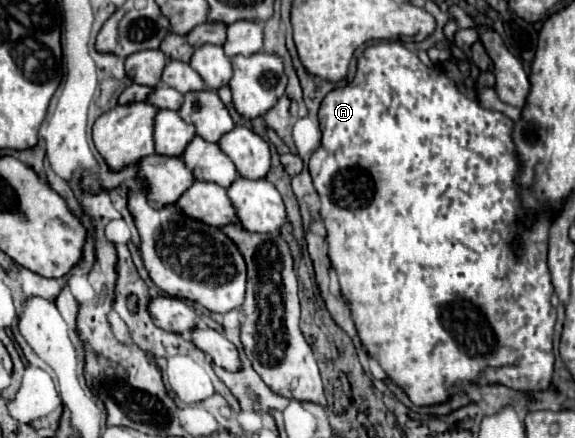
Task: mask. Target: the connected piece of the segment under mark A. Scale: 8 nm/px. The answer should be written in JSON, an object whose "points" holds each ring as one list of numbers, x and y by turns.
{"points":[[380,41,364,49,358,57,356,77,344,87,332,89,318,111,322,145,312,153,308,169,314,189,320,197,320,215,326,227,326,243,330,263,340,279,342,295,352,313,358,337,364,343,368,355,372,355,386,375,400,385,414,405,432,405,448,399,448,387,456,383,476,381,484,367,502,367,516,363,542,363,548,371,554,365,552,353,552,333,554,333,554,307,550,295,554,293,550,271,548,271,548,229,552,217,546,213,534,213,532,229,524,231,522,243,522,265,518,265,512,241,516,235,516,219,524,217,520,213,520,197,514,189,514,177,518,173,518,161,512,143,512,119,504,113,480,107,474,99,468,99,458,91,452,79,444,75,438,67,426,67,412,51,408,51,401,41]]}

